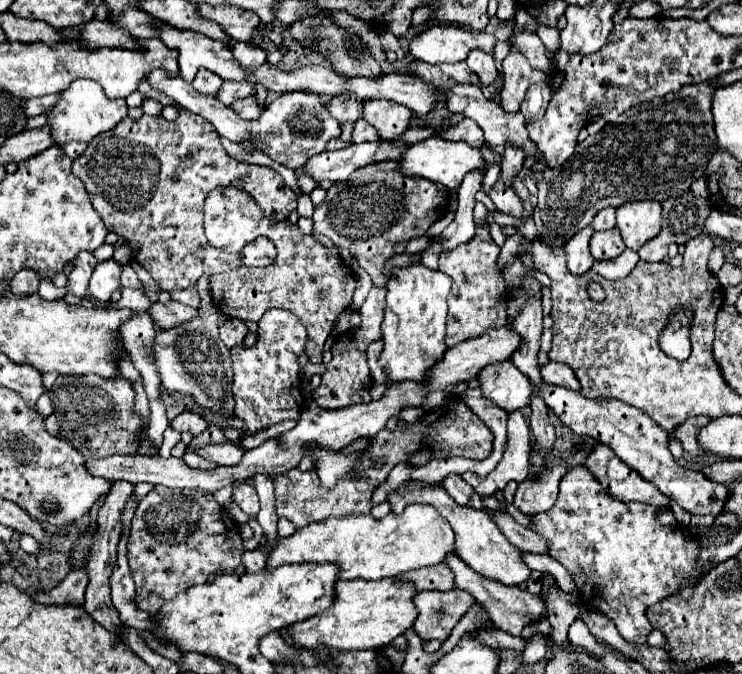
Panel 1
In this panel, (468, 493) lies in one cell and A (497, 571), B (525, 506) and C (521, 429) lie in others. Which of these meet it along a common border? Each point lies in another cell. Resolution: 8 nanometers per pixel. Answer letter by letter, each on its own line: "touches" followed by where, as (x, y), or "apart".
A: touches (457, 503)
B: apart
C: touches (470, 485)

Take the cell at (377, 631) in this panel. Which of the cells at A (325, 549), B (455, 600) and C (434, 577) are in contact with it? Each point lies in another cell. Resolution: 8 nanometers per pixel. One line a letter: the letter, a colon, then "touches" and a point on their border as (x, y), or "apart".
A: touches (367, 580)
B: touches (417, 610)
C: touches (410, 581)

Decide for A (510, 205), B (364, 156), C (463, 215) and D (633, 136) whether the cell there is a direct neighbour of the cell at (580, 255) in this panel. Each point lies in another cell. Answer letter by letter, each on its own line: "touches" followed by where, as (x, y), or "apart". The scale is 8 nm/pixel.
A: apart
B: apart
C: apart
D: touches (575, 233)

